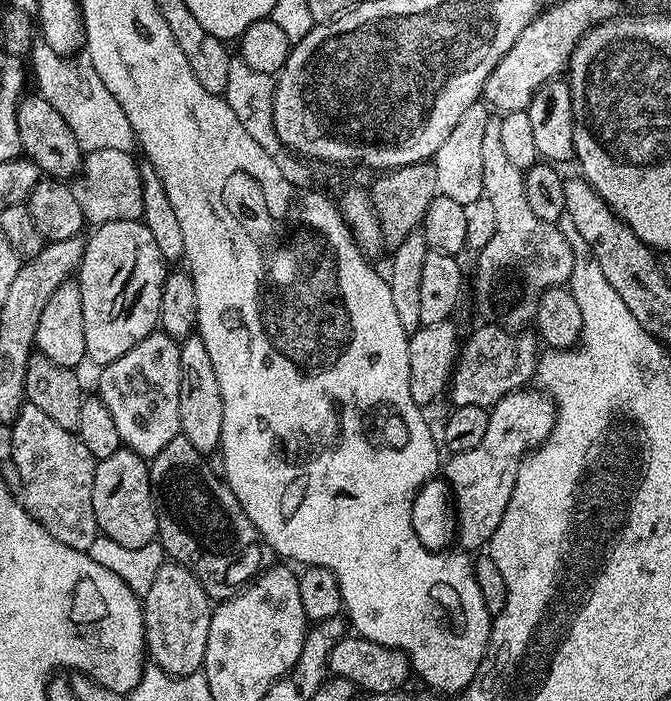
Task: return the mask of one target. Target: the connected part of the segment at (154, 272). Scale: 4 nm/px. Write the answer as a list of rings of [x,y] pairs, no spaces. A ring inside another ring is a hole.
[[[123,220],[122,222],[101,224],[93,232],[96,233],[92,237],[89,235],[84,245],[84,257],[80,260],[78,279],[82,290],[82,327],[86,329],[86,357],[89,361],[93,360],[96,366],[103,366],[122,358],[122,354],[126,354],[126,350],[138,346],[138,342],[142,342],[142,338],[157,331],[160,322],[158,306],[162,306],[162,286],[166,275],[166,262],[162,258],[162,254],[158,254],[158,245],[154,243],[154,237],[150,235],[150,230],[146,230],[146,226],[140,220]]]

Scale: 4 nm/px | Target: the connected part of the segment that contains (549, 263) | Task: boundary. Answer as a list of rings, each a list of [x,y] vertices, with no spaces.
[[[490,118],[486,122],[486,134],[482,137],[483,196],[490,198],[490,203],[494,206],[495,225],[490,242],[486,242],[486,246],[482,246],[482,250],[475,253],[476,277],[473,280],[471,277],[470,280],[470,296],[472,292],[473,298],[476,299],[476,308],[484,315],[485,321],[509,330],[524,330],[535,321],[536,307],[542,294],[551,288],[567,285],[575,255],[570,242],[566,242],[559,227],[550,222],[542,222],[535,216],[534,210],[530,210],[526,198],[525,169],[514,166],[506,159],[501,133],[498,131],[499,125],[499,119]]]

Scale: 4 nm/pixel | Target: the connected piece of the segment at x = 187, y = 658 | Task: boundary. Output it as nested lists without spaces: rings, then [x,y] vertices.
[[[165,561],[142,598],[141,608],[146,652],[155,667],[172,676],[189,676],[199,671],[204,665],[206,643],[209,642],[213,605],[196,576],[175,561]]]

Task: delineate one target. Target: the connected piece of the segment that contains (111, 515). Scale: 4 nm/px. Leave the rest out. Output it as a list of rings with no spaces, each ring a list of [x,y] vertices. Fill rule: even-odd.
[[[126,447],[119,448],[110,458],[99,461],[94,474],[94,518],[103,535],[114,538],[122,546],[137,548],[157,539],[158,518],[148,473],[149,461]]]

